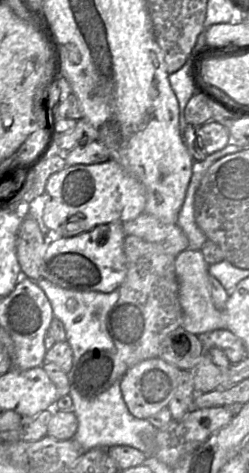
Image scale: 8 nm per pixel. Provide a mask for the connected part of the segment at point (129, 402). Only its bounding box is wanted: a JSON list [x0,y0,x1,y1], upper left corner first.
[120,357,180,419]

